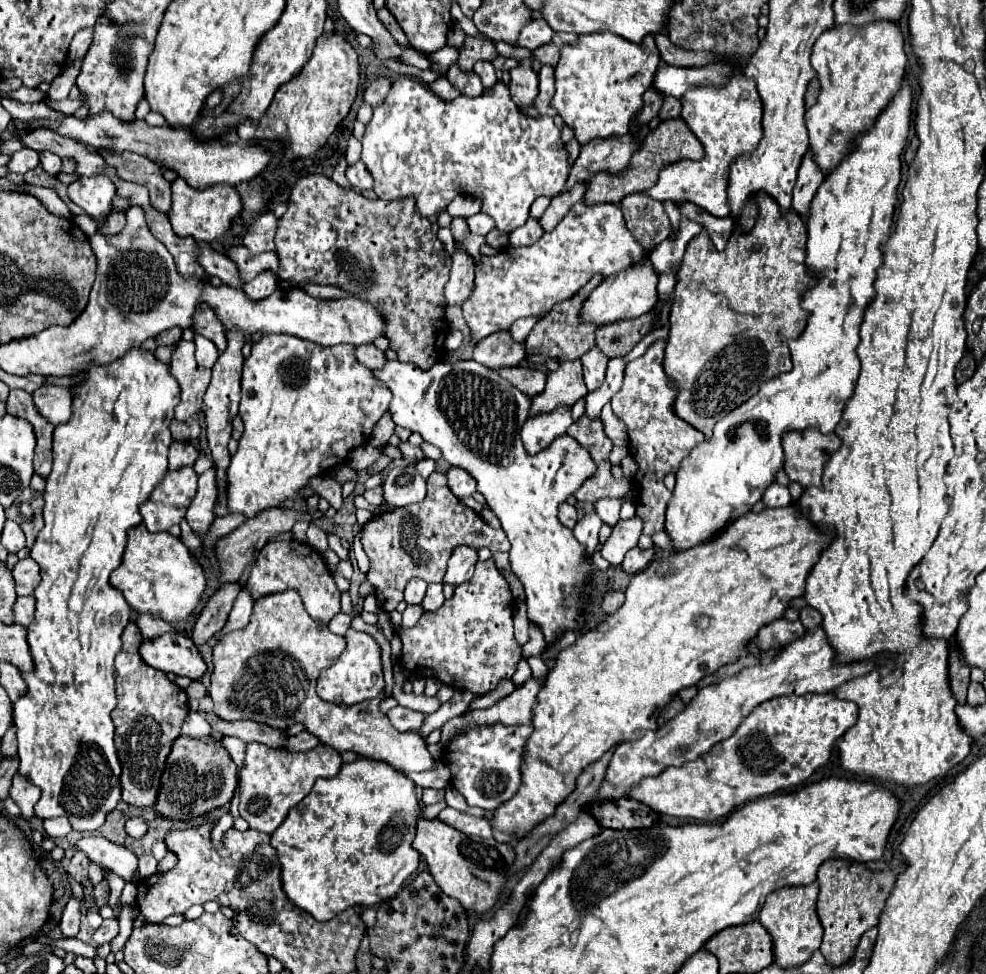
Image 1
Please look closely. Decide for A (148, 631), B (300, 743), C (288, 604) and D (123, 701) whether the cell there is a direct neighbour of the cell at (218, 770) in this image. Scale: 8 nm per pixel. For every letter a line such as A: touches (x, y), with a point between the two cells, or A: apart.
A: apart
B: apart
C: apart
D: touches (163, 769)

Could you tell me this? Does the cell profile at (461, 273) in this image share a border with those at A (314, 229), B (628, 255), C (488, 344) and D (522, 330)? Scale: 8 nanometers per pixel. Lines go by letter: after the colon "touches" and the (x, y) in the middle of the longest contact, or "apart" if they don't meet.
A: touches (447, 281)
B: touches (471, 288)
C: apart
D: apart

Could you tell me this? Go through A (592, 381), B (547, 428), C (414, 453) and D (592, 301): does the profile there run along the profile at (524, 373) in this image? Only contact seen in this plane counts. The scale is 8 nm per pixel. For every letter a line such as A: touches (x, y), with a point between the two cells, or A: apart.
A: apart
B: apart
C: apart
D: apart

